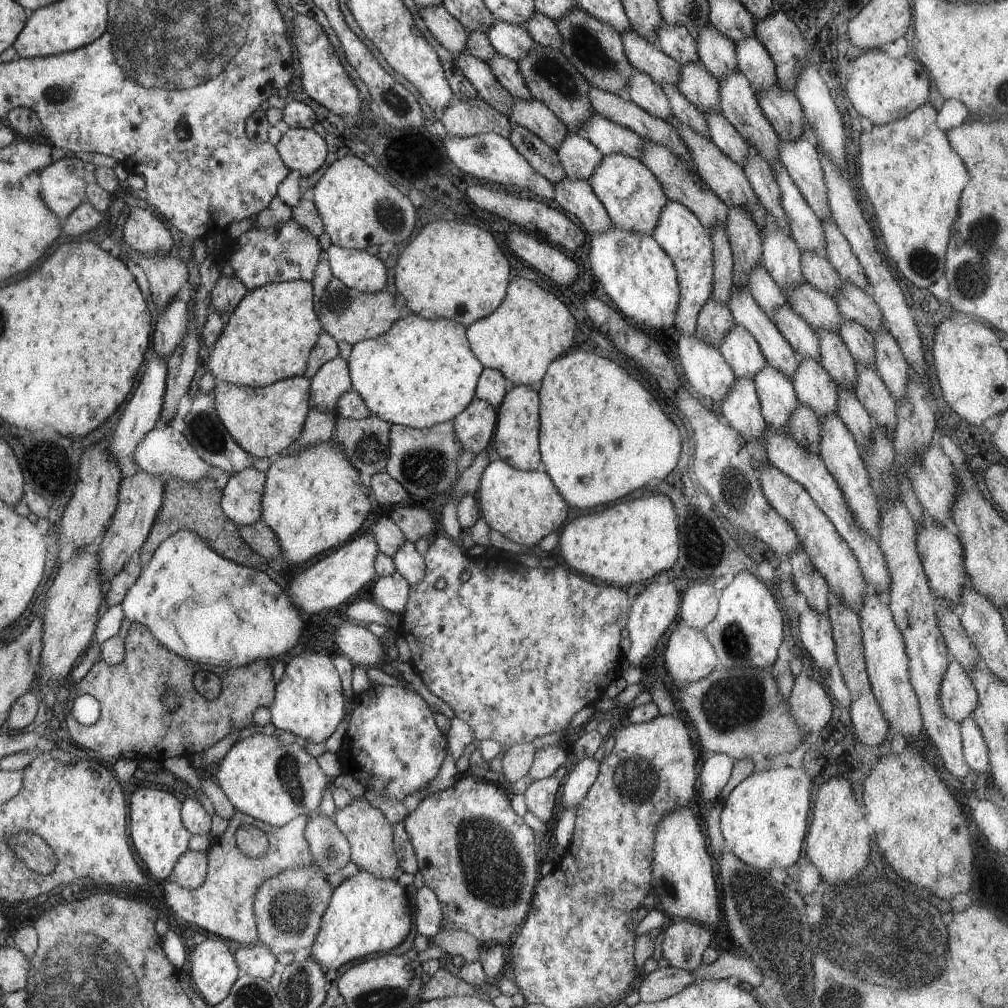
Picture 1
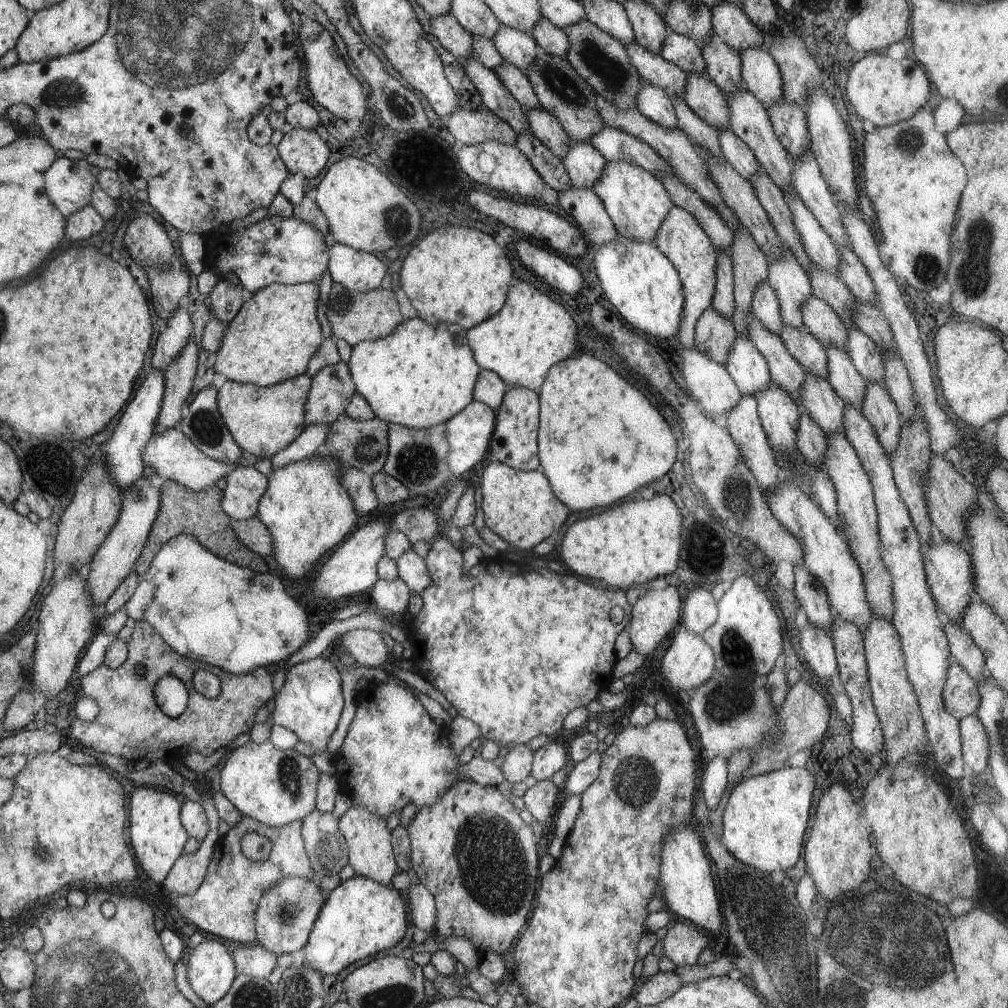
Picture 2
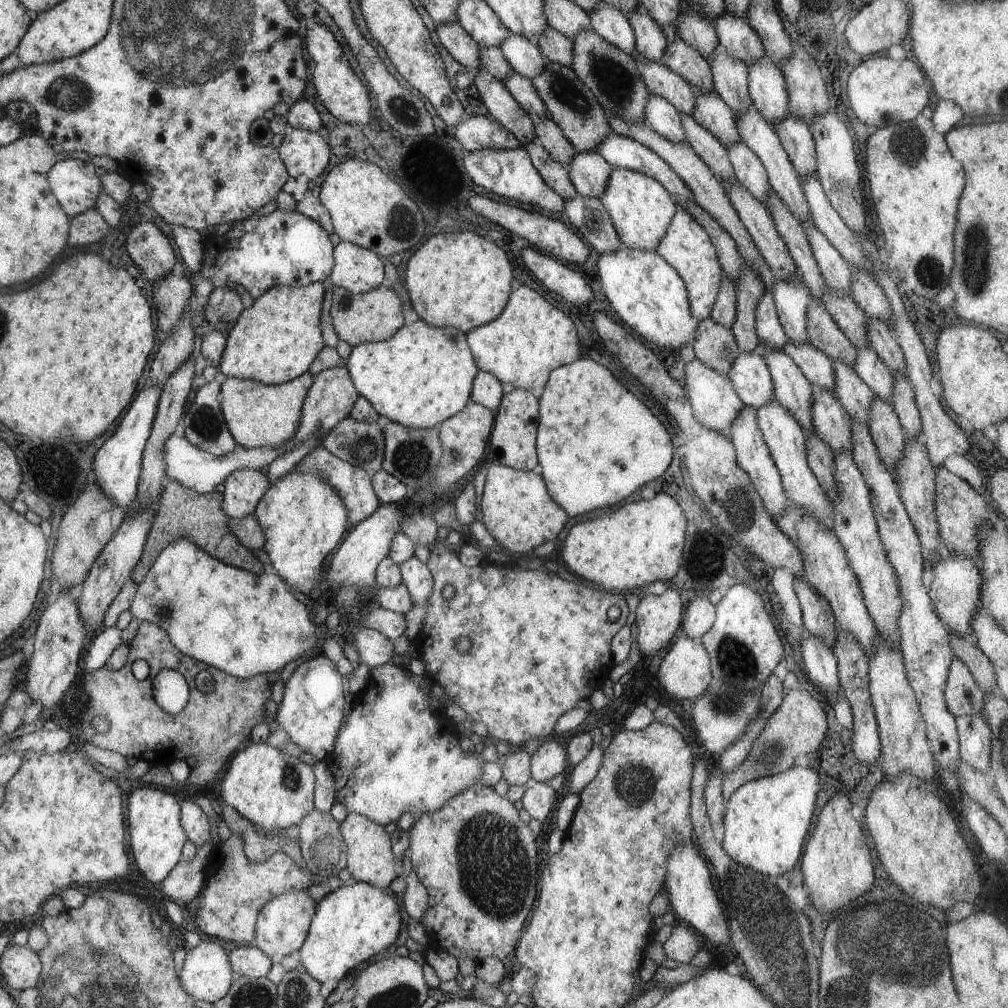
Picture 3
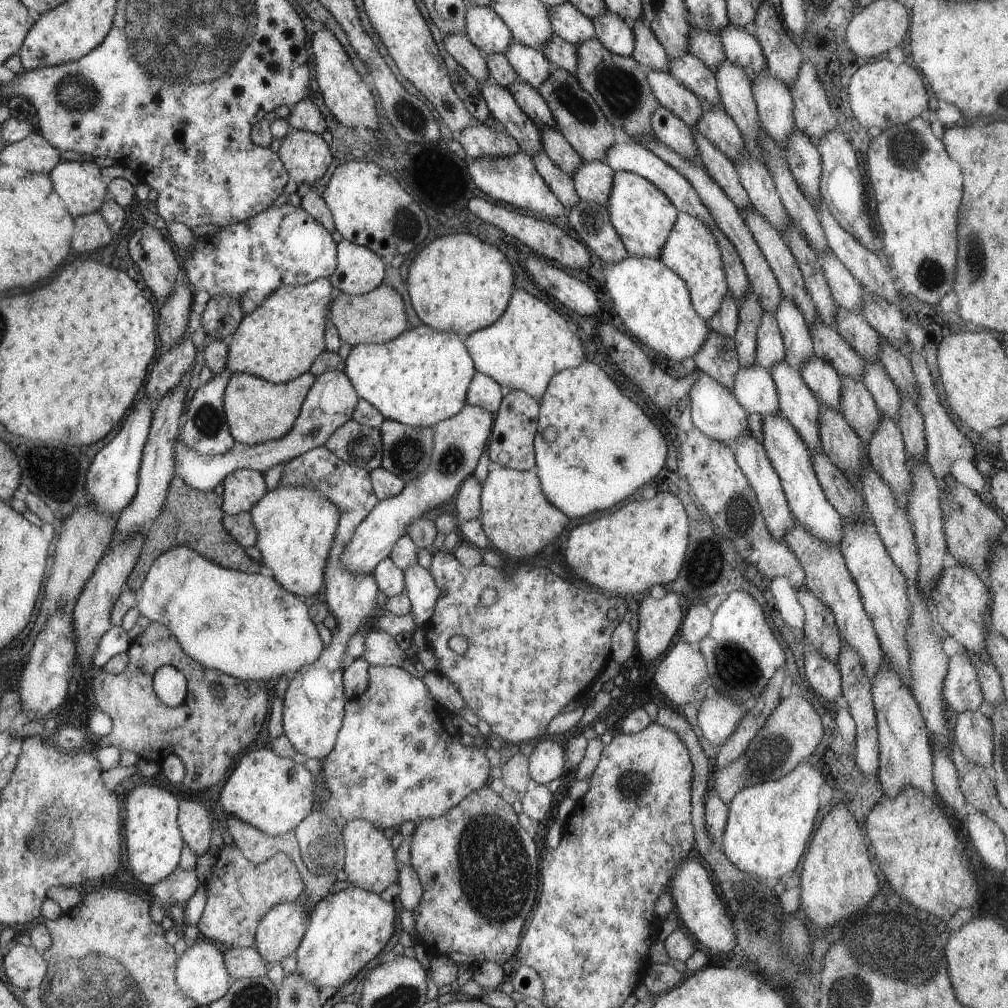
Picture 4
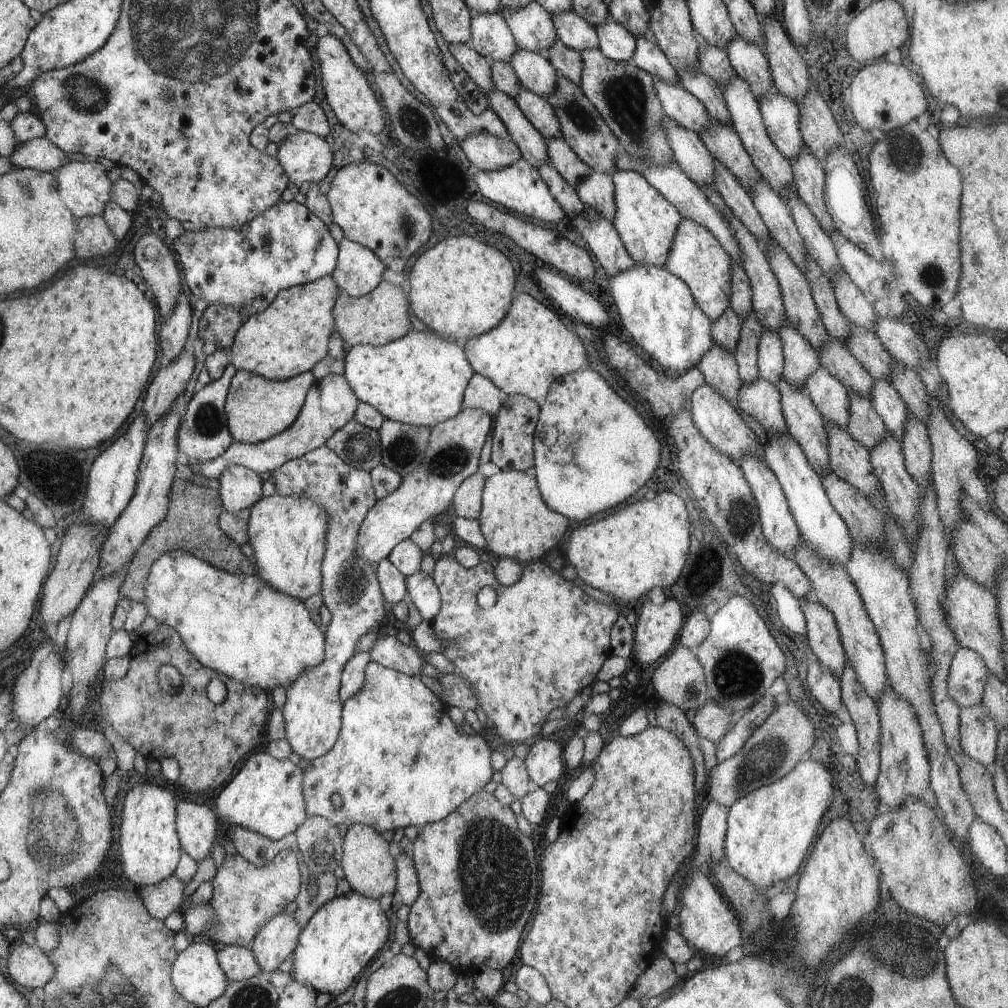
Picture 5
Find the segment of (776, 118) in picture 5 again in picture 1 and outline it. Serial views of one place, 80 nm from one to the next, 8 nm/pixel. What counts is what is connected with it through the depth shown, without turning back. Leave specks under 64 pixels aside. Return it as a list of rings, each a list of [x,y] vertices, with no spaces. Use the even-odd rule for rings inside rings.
[[[746,37],[735,44],[737,70],[749,78],[758,93],[777,82],[776,65],[766,47],[755,37]]]

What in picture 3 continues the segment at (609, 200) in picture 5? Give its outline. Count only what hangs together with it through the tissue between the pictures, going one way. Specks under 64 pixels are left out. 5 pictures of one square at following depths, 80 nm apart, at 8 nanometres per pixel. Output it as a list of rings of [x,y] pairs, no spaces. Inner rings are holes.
[[[597,152],[576,153],[567,168],[578,195],[601,199],[613,168]]]

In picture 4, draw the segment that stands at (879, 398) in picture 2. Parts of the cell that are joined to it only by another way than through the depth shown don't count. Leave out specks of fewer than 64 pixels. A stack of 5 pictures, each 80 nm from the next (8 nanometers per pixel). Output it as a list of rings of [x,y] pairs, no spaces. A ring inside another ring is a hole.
[[[881,415],[877,431],[866,445],[869,462],[890,490],[894,494],[908,494],[911,470],[906,464],[905,444],[896,421]]]

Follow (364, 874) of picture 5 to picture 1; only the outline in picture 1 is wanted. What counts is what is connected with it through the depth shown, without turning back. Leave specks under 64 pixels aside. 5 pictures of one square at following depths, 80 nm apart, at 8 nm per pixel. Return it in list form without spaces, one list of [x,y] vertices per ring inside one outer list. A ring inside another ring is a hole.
[[[365,797],[354,798],[351,803],[337,810],[332,816],[336,826],[349,840],[351,846],[350,861],[360,871],[366,871],[381,879],[390,879],[399,864],[394,854],[393,827],[388,823],[382,811],[371,806]]]

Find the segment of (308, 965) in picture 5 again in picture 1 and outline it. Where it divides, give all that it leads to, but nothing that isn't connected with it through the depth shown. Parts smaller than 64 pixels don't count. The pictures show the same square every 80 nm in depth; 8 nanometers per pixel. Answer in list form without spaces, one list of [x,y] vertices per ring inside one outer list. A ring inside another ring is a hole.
[[[359,871],[344,879],[333,891],[310,957],[326,973],[328,970],[337,971],[346,962],[360,961],[368,954],[392,950],[404,942],[412,930],[411,911],[406,896],[406,888],[402,888],[397,880],[381,879],[366,871]]]

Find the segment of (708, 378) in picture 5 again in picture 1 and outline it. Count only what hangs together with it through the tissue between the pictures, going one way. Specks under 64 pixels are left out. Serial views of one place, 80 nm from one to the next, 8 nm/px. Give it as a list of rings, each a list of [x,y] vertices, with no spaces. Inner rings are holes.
[[[710,297],[703,309],[699,312],[697,318],[695,336],[701,339],[702,342],[708,343],[710,346],[718,348],[721,340],[725,337],[725,334],[736,324],[733,314],[730,312],[727,304],[717,303],[712,297]]]

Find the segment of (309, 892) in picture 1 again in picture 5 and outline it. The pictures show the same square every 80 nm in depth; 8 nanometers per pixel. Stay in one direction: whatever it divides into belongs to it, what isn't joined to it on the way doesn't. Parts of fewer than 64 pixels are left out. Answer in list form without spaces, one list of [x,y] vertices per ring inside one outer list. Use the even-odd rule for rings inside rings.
[[[283,911],[261,926],[250,949],[262,972],[269,974],[278,970],[278,966],[297,948],[301,930],[296,916]]]

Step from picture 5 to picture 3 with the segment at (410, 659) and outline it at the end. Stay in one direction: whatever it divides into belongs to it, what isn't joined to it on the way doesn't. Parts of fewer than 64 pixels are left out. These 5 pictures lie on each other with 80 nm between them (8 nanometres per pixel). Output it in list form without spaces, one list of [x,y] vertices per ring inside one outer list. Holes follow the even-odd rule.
[[[366,627],[353,628],[348,640],[358,648],[359,662],[366,664],[369,669],[390,663],[395,654],[393,641],[381,632]]]

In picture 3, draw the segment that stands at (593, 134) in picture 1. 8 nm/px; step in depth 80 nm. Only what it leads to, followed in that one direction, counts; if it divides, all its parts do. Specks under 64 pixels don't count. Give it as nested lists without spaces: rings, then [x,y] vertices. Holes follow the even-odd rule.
[[[612,131],[606,140],[597,146],[597,153],[601,154],[613,169],[633,170],[657,180],[670,193],[675,203],[678,203],[678,210],[681,208],[680,203],[694,200],[691,190],[678,173],[675,173],[661,156],[635,140]]]

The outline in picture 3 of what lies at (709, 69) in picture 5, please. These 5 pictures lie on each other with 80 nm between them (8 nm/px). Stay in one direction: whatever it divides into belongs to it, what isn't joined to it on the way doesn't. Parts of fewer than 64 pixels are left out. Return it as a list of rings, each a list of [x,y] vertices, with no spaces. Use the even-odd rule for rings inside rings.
[[[684,6],[677,20],[677,36],[709,60],[719,45],[712,23]]]

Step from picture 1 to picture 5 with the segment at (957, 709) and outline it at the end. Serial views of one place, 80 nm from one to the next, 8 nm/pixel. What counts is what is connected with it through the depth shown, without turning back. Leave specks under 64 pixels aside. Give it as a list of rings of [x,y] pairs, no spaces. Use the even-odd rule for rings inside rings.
[[[960,646],[953,655],[948,677],[950,696],[960,708],[980,704],[991,670],[982,655],[971,648]]]

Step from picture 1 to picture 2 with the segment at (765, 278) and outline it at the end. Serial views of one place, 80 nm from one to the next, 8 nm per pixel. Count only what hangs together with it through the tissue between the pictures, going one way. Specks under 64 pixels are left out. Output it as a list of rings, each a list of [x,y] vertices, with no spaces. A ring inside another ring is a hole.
[[[768,280],[754,290],[752,311],[762,326],[766,326],[766,328],[770,328],[770,332],[780,335],[780,328],[783,324],[780,315],[780,300],[776,296],[776,290],[770,287]]]

